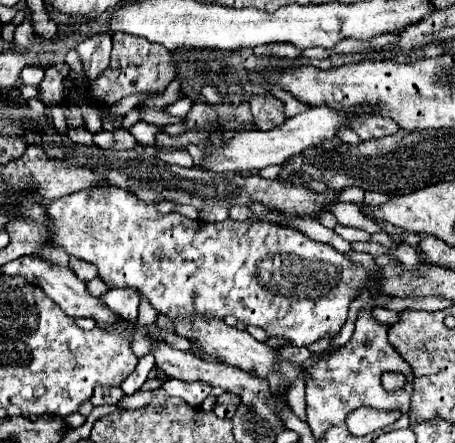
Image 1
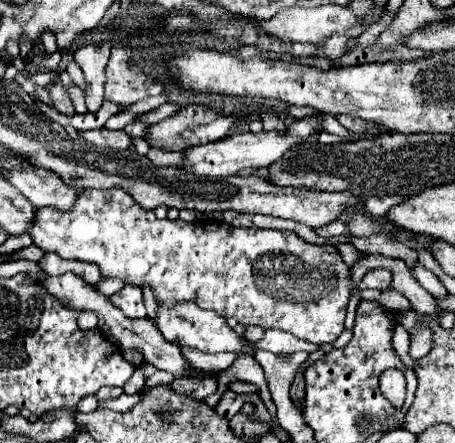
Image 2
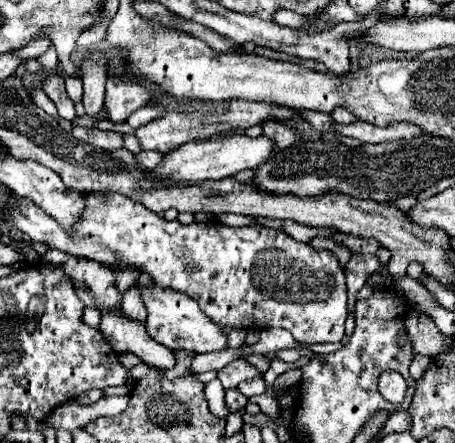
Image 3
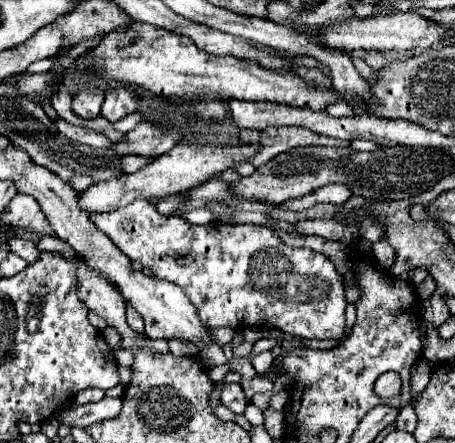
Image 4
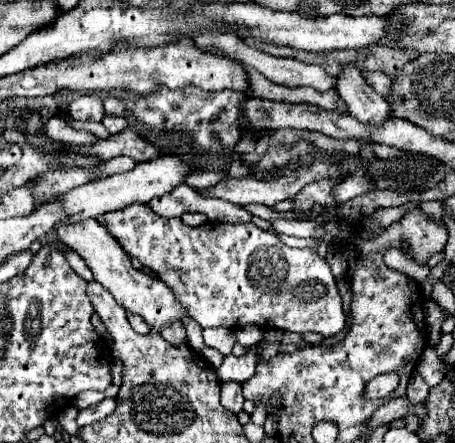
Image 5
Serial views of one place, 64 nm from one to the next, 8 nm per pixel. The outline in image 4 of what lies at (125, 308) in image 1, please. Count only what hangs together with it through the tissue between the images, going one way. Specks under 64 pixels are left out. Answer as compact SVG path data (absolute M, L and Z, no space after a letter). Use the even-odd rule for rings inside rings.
M128 308L126 318L128 318L130 328L132 328L134 332L138 332L138 334L142 334L142 332L144 332L144 320L142 320L142 316L140 316L140 314L138 314L134 308Z

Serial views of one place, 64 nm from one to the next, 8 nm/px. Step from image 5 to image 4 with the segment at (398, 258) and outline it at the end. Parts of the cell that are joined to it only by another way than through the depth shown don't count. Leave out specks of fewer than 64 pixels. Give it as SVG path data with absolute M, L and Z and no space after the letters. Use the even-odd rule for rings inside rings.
M380 239L372 245L372 253L378 264L386 270L388 270L395 261L395 251L384 239Z

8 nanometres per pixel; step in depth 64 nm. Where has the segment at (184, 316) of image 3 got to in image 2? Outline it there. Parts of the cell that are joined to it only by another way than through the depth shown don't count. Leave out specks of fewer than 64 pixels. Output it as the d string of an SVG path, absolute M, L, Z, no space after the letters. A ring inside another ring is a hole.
M182 302L182 304L174 304L172 308L158 304L158 314L152 318L154 326L160 330L160 334L164 336L164 340L170 340L170 344L176 346L188 346L200 352L240 352L240 348L244 346L244 338L238 338L234 334L234 330L226 324L224 318L220 318L218 314L210 312L210 310L202 310L198 304L192 302Z

